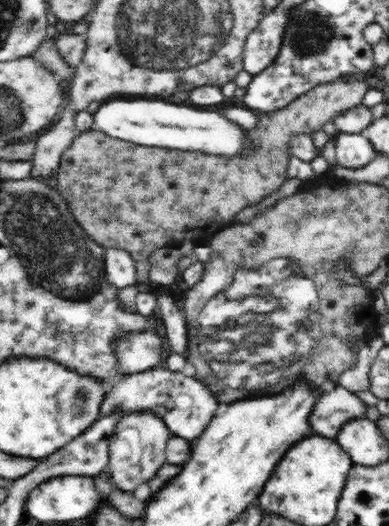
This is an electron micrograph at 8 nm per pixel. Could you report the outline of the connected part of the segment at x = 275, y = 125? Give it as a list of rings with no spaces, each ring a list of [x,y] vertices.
[[[339,79],[337,82],[322,83],[307,91],[287,107],[271,113],[271,117],[258,119],[259,127],[249,131],[251,139],[259,143],[259,151],[251,157],[217,157],[206,151],[183,151],[160,147],[140,146],[112,138],[101,130],[80,132],[73,143],[63,152],[55,177],[57,190],[67,204],[75,221],[85,233],[103,249],[117,248],[130,253],[137,265],[138,284],[149,284],[149,258],[155,250],[168,246],[179,248],[187,237],[195,241],[208,241],[215,233],[215,223],[234,221],[235,216],[246,207],[257,205],[271,193],[275,193],[283,181],[289,163],[290,139],[298,134],[321,129],[327,121],[333,121],[343,111],[362,103],[364,95],[371,89],[369,80]]]

